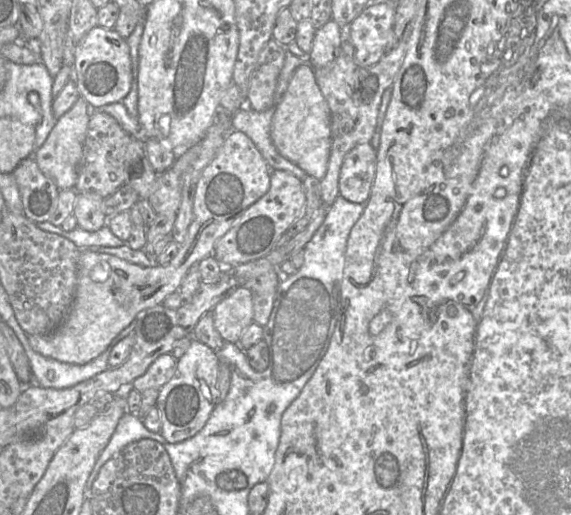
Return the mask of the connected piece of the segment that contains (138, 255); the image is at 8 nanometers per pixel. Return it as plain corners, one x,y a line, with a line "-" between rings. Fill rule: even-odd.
49,221
34,222
40,229
63,236
80,249
91,249
98,253
111,254
141,267
157,265
151,256
143,250
134,250
125,245
125,241
115,236
107,225
95,232
86,231
79,226
65,231

